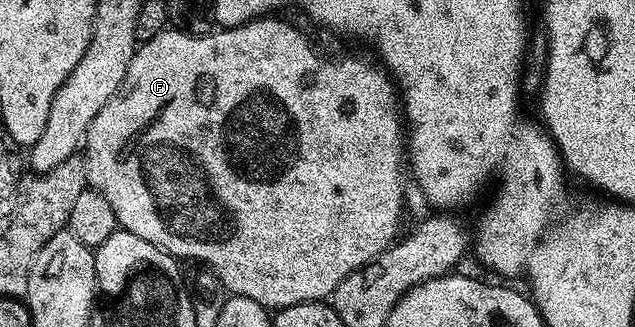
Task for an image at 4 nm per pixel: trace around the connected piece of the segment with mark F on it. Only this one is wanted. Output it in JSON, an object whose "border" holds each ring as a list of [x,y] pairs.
{"border":[[[263,17],[254,19],[250,23],[245,23],[239,27],[214,29],[211,35],[189,35],[189,30],[186,29],[161,31],[159,35],[152,37],[135,50],[132,61],[128,65],[128,73],[124,73],[124,81],[120,85],[120,89],[116,89],[116,93],[107,101],[104,109],[100,109],[100,113],[96,113],[92,125],[86,130],[84,140],[87,184],[93,190],[99,191],[104,197],[104,201],[108,201],[108,205],[112,205],[112,213],[116,213],[118,226],[121,230],[136,233],[136,237],[144,237],[144,241],[156,245],[160,250],[166,251],[179,260],[199,259],[202,265],[205,265],[218,276],[218,280],[220,280],[230,295],[248,297],[267,309],[281,309],[283,307],[291,307],[297,303],[312,303],[325,300],[332,293],[332,289],[336,289],[336,285],[340,285],[340,281],[344,281],[344,277],[348,277],[348,273],[368,265],[376,256],[384,253],[392,246],[396,239],[394,233],[398,225],[398,213],[402,209],[402,187],[398,184],[398,154],[401,151],[403,154],[404,151],[404,129],[400,124],[399,110],[398,113],[396,111],[396,99],[392,91],[393,86],[388,79],[387,81],[384,79],[385,74],[383,72],[380,72],[381,74],[378,73],[370,64],[361,63],[358,59],[346,59],[343,63],[329,63],[328,60],[321,59],[310,48],[309,41],[292,24],[285,23],[282,19],[274,18],[278,17]]]}

